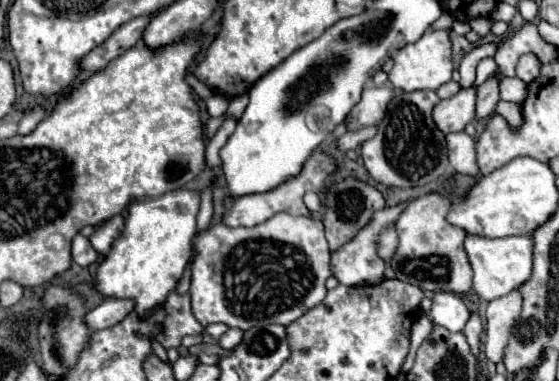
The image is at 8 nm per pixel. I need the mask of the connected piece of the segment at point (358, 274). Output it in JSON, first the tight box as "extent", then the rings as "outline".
{"extent":[332,204,406,286],"outline":[[[398,204],[398,206],[392,206],[392,208],[384,208],[380,212],[374,214],[374,218],[370,220],[370,224],[366,228],[362,228],[354,240],[350,240],[348,244],[344,244],[340,250],[336,250],[332,254],[332,276],[344,284],[344,286],[374,286],[374,284],[380,284],[384,280],[384,262],[382,258],[376,254],[376,238],[378,238],[378,232],[382,228],[386,228],[388,224],[392,224],[398,214],[402,212],[406,204]]]}

